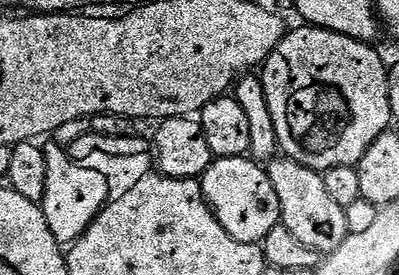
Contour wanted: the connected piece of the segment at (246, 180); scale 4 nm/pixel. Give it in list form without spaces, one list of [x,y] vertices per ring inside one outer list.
[[[248,155],[243,157],[218,157],[208,166],[202,178],[204,187],[204,199],[208,202],[208,208],[222,223],[222,227],[234,239],[238,239],[247,245],[260,245],[274,231],[276,225],[281,224],[278,195],[268,178],[267,170],[263,164],[256,164]]]

